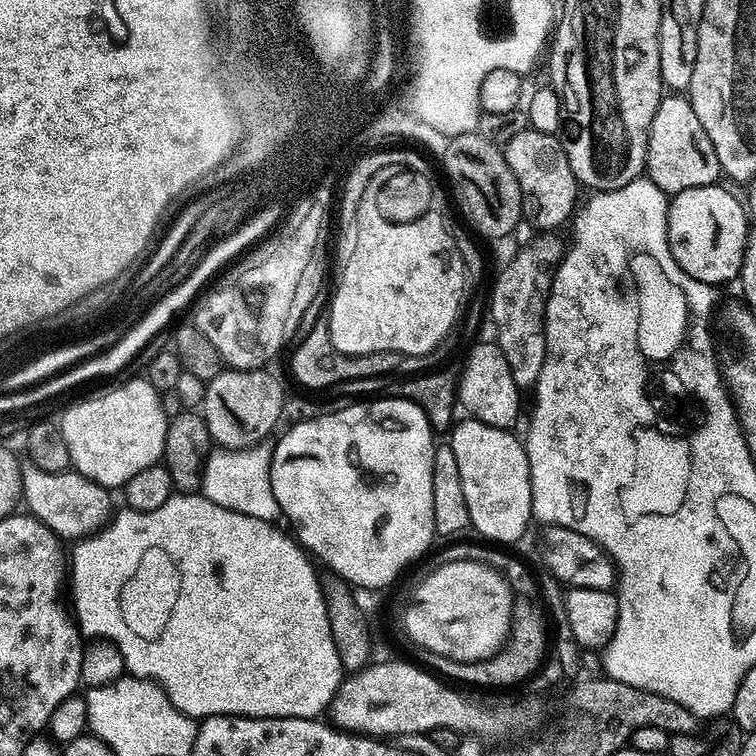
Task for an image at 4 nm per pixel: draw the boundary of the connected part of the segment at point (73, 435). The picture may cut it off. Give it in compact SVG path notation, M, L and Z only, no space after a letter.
M140 378L110 389L105 396L70 405L58 427L70 449L72 468L103 488L116 490L138 470L161 463L168 422L161 393L147 378Z

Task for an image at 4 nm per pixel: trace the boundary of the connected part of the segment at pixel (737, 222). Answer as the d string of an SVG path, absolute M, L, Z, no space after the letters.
M719 183L698 186L675 193L668 201L668 249L681 273L700 284L724 284L740 275L742 254L750 231L750 219L745 205L732 192L720 188Z

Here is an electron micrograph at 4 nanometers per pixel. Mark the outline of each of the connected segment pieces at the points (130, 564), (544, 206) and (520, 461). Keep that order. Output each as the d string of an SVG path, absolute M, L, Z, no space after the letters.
M173 494L158 510L139 512L121 507L111 517L110 523L99 532L79 541L76 553L70 556L70 596L76 599L74 616L80 631L88 638L105 638L118 646L124 667L139 680L153 680L174 702L182 714L193 718L206 716L248 716L254 718L306 718L319 717L320 711L331 705L342 683L342 669L338 650L326 618L326 602L322 598L320 576L312 569L309 553L301 548L270 520L250 518L210 502L202 494Z
M529 126L514 134L503 149L510 170L514 170L514 178L518 178L524 207L523 219L540 228L536 230L560 230L556 228L562 227L567 220L569 223L578 208L578 181L574 170L570 170L570 162L559 135L542 134Z
M464 418L451 429L450 443L466 493L466 510L470 510L470 525L477 537L496 546L512 546L524 536L528 523L533 523L530 462L524 442L511 430L486 426L486 422Z

